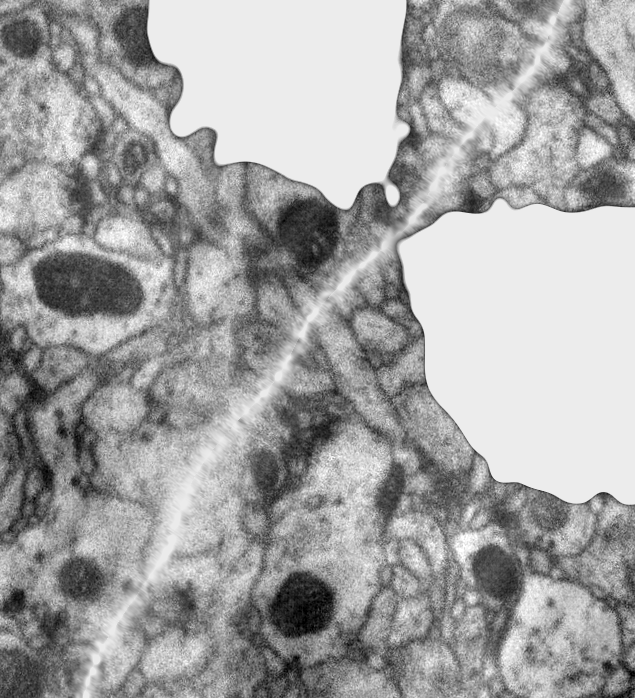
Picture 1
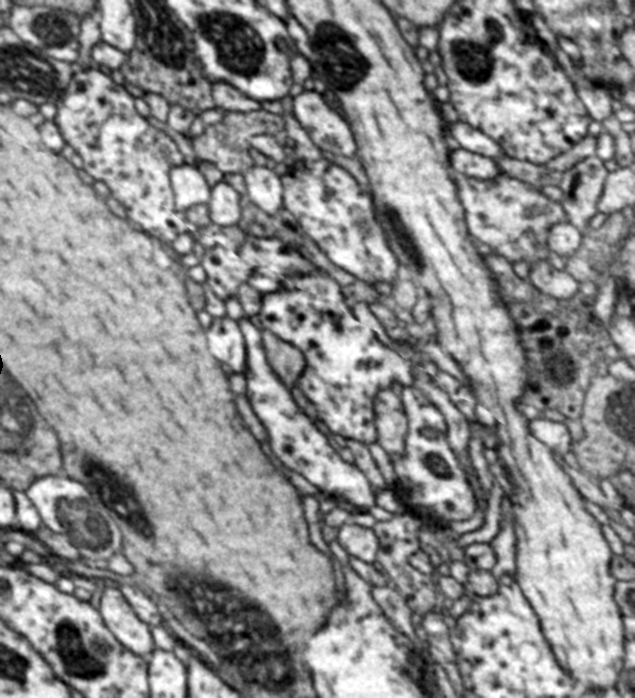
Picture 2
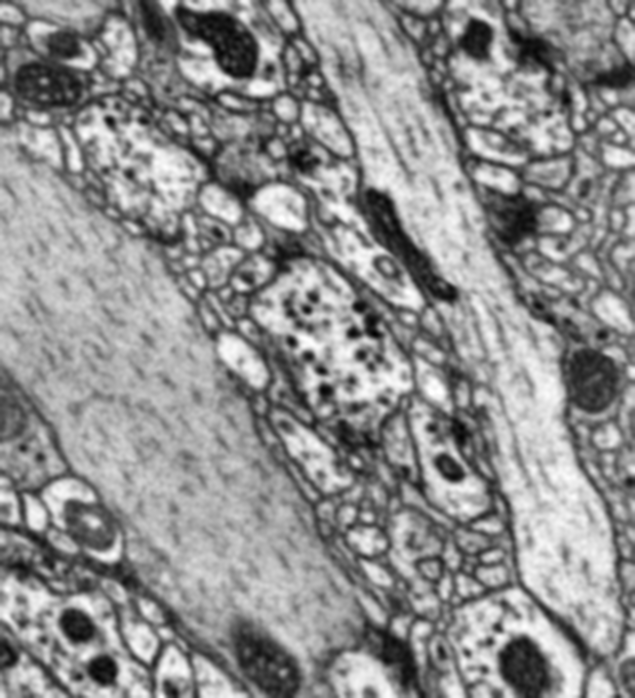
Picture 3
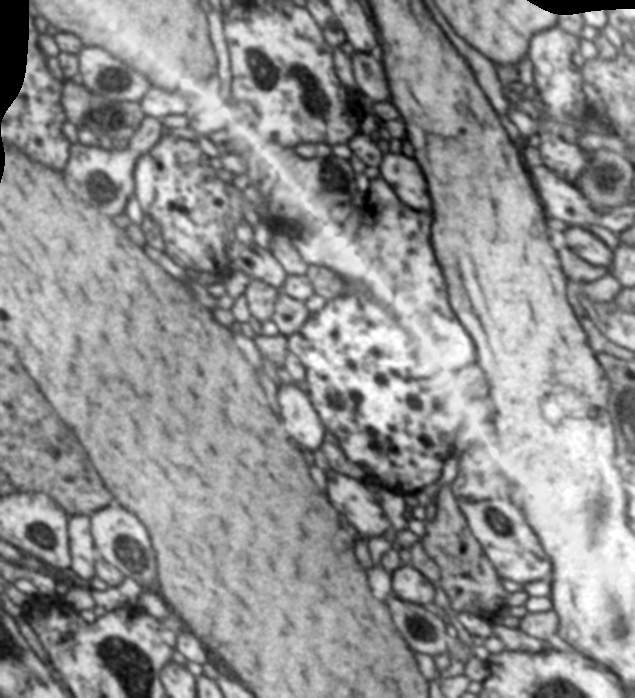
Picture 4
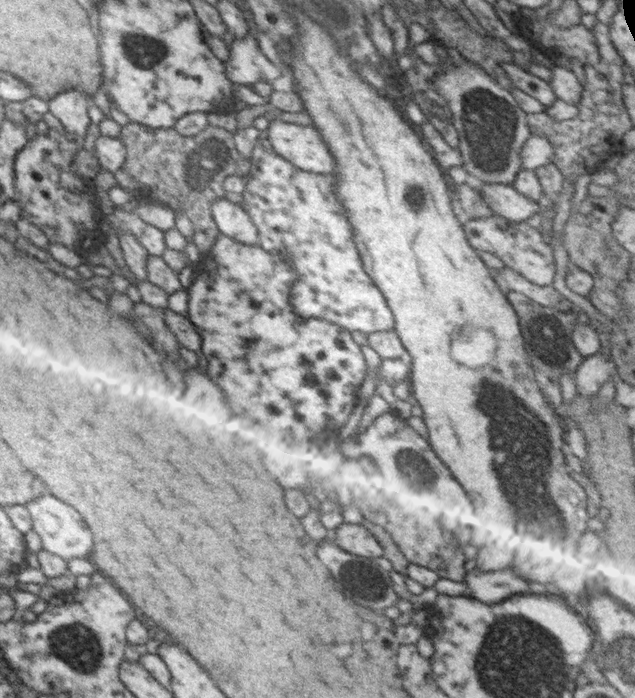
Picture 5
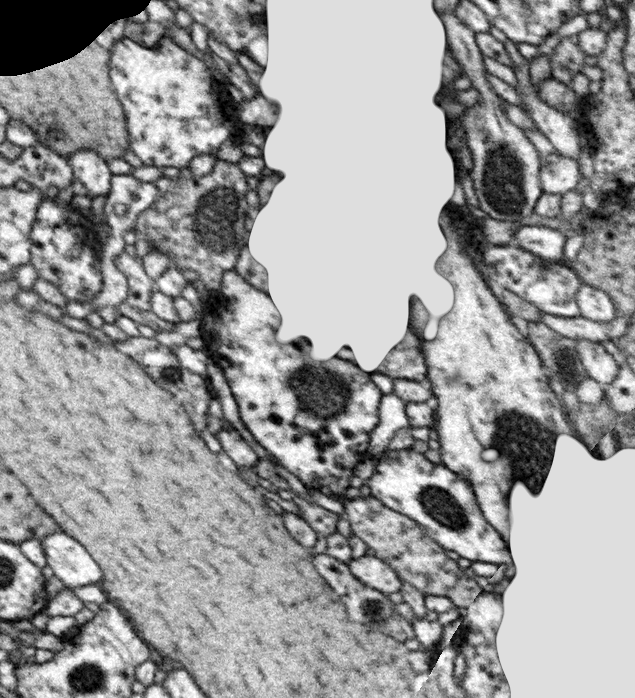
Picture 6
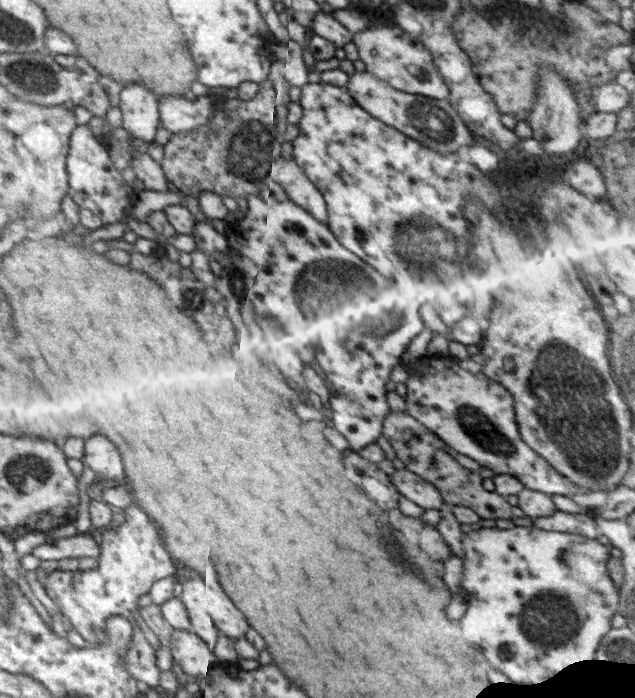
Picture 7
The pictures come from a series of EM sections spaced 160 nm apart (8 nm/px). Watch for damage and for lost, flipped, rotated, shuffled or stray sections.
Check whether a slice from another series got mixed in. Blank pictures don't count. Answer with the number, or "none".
1

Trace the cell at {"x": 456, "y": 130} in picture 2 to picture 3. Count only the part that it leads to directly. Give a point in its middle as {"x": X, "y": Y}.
{"x": 485, "y": 144}

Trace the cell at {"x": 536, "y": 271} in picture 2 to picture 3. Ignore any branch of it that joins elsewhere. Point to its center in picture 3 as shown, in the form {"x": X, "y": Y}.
{"x": 540, "y": 268}

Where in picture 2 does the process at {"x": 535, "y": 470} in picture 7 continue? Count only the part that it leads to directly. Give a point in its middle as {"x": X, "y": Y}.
{"x": 431, "y": 485}

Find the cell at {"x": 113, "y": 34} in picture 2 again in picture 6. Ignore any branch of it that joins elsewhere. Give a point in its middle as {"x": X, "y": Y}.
{"x": 91, "y": 170}

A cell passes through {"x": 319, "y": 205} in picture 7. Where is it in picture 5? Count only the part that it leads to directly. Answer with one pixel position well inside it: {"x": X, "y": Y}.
{"x": 232, "y": 221}

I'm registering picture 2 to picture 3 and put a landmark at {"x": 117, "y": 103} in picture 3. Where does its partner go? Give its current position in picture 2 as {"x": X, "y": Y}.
{"x": 95, "y": 90}

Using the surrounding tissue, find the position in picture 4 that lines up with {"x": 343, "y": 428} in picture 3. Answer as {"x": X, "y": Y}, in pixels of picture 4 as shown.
{"x": 388, "y": 475}

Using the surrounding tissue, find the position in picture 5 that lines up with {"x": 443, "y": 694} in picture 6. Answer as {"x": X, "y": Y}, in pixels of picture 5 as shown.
{"x": 408, "y": 689}

